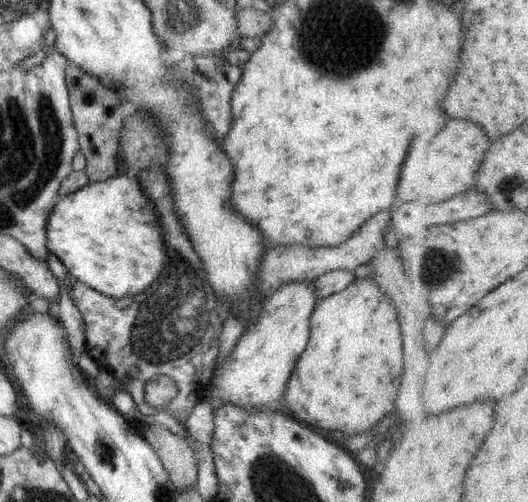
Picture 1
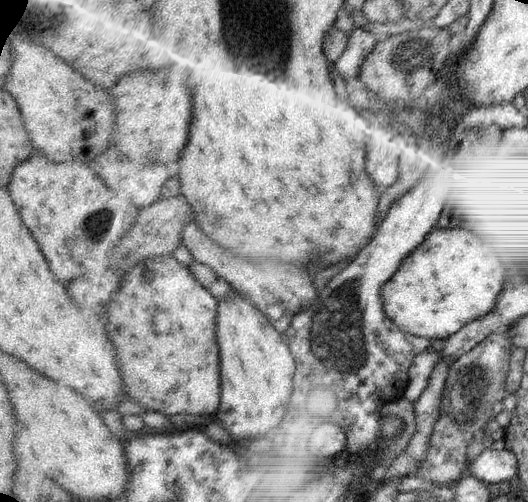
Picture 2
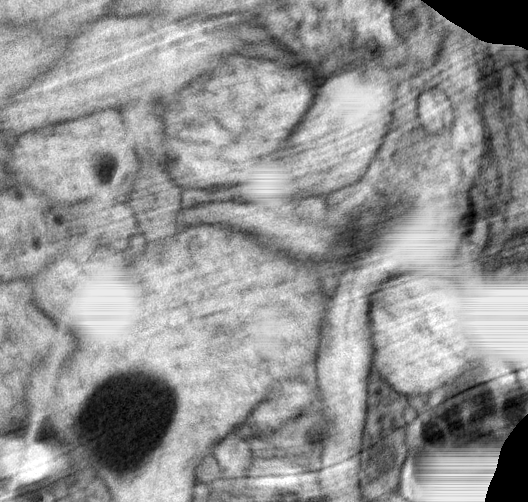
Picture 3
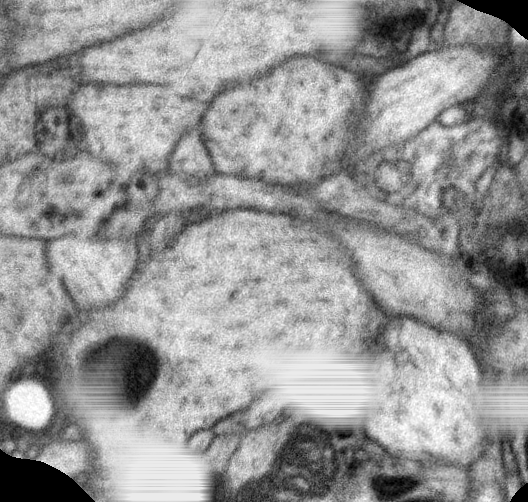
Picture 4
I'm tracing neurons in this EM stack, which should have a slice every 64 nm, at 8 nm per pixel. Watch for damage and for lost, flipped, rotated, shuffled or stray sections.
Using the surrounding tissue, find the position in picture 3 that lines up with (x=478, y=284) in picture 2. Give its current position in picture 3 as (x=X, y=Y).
(x=443, y=350)

